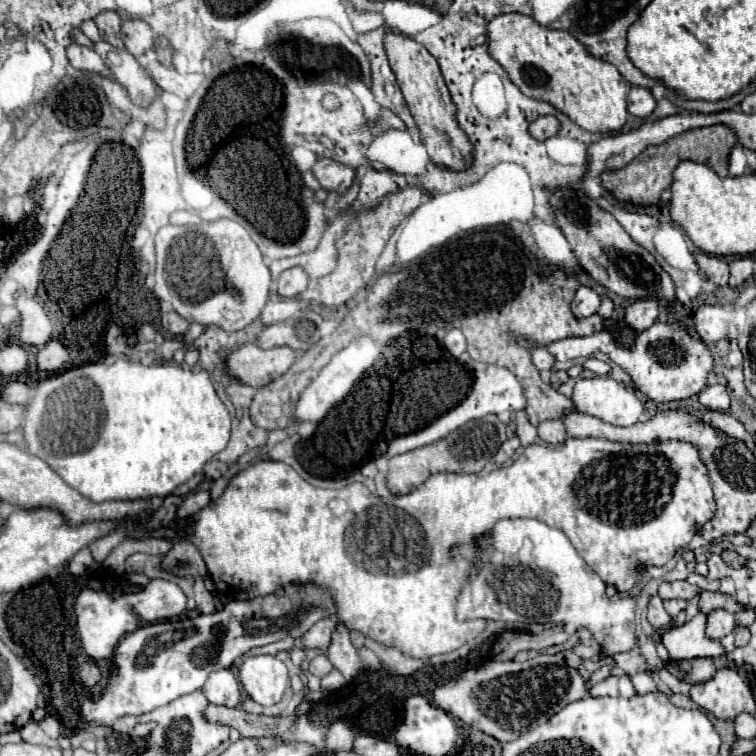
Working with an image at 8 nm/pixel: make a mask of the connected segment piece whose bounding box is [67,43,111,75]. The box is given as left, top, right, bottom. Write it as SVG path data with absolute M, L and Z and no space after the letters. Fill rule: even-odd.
M71 43L67 47L67 59L71 61L71 65L75 69L83 69L83 71L95 71L101 75L111 75L109 67L101 61L101 57L91 49L91 47L83 47L77 43Z

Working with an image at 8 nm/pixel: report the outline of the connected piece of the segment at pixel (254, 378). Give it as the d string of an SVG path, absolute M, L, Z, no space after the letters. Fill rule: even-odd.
M247 343L237 351L227 355L227 373L251 387L263 387L291 367L295 359L303 357L305 351L295 351L291 347L261 349L257 343Z

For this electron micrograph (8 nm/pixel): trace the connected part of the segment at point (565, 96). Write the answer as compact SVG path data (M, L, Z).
M507 13L507 15L495 17L487 25L487 35L489 35L489 51L491 51L493 59L497 59L507 69L511 81L525 95L555 105L559 111L569 115L581 129L587 129L591 133L619 131L625 125L625 121L627 121L625 97L629 91L629 83L623 79L623 75L619 75L619 71L613 63L607 63L607 61L591 55L587 51L587 47L583 47L583 43L579 43L579 39L575 39L571 33L543 27L531 15Z

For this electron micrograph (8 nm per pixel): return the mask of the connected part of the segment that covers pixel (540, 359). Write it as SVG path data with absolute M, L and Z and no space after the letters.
M541 347L541 349L535 349L535 351L533 351L533 365L535 365L539 371L551 369L553 363L555 363L555 359L553 359L551 353L547 353L547 349Z

